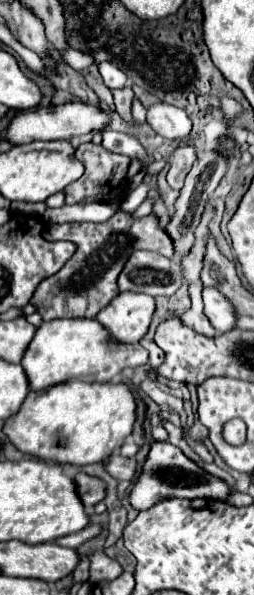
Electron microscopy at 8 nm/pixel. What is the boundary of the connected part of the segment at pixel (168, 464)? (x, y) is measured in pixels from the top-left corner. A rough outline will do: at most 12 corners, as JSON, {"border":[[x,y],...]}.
{"border":[[150,442],[130,504],[228,496],[170,442]]}

